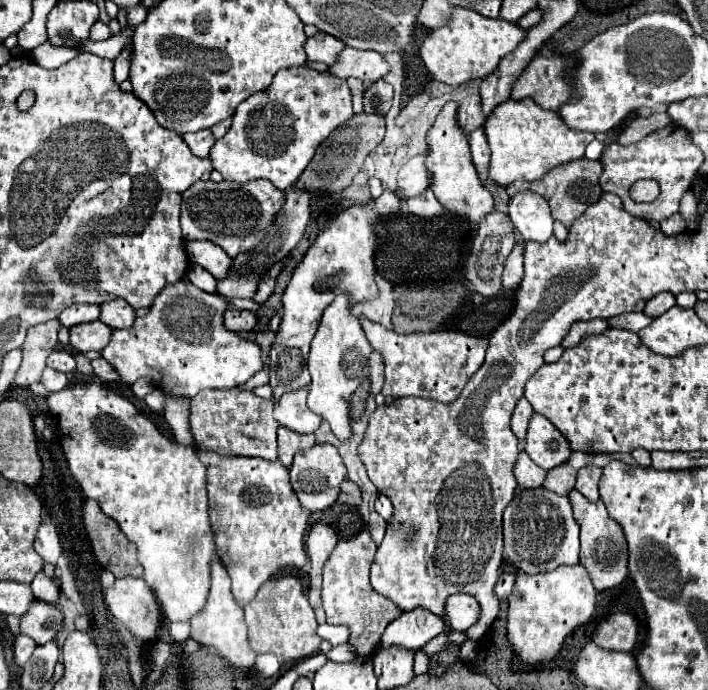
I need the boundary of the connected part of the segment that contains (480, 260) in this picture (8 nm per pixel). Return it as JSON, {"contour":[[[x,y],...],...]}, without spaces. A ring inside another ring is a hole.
{"contour":[[[501,212],[501,230],[499,230],[499,224],[493,218],[485,218],[483,220],[483,224],[479,226],[479,230],[477,230],[477,234],[475,234],[473,242],[471,242],[471,254],[469,254],[469,260],[467,260],[467,266],[465,266],[465,276],[473,284],[475,292],[479,292],[483,296],[495,296],[497,292],[501,292],[503,264],[505,264],[513,244],[515,244],[515,240],[513,240],[513,226],[511,226],[507,214]],[[491,238],[495,238],[495,242]]]}

